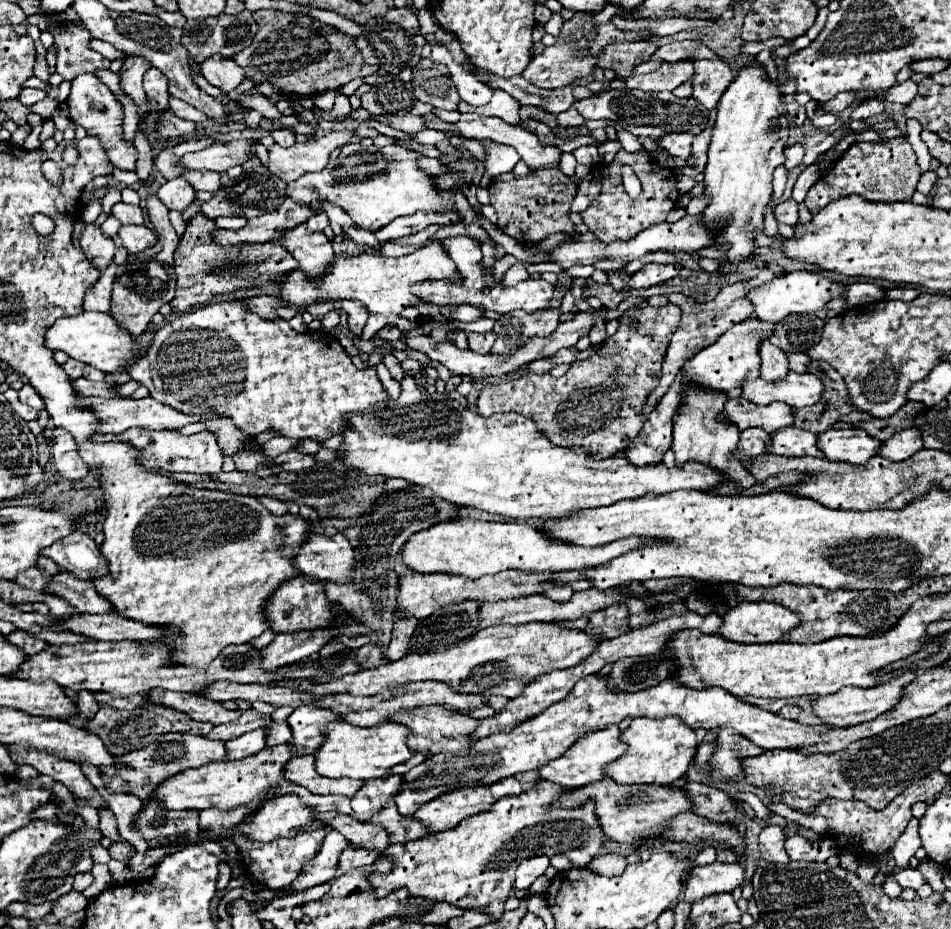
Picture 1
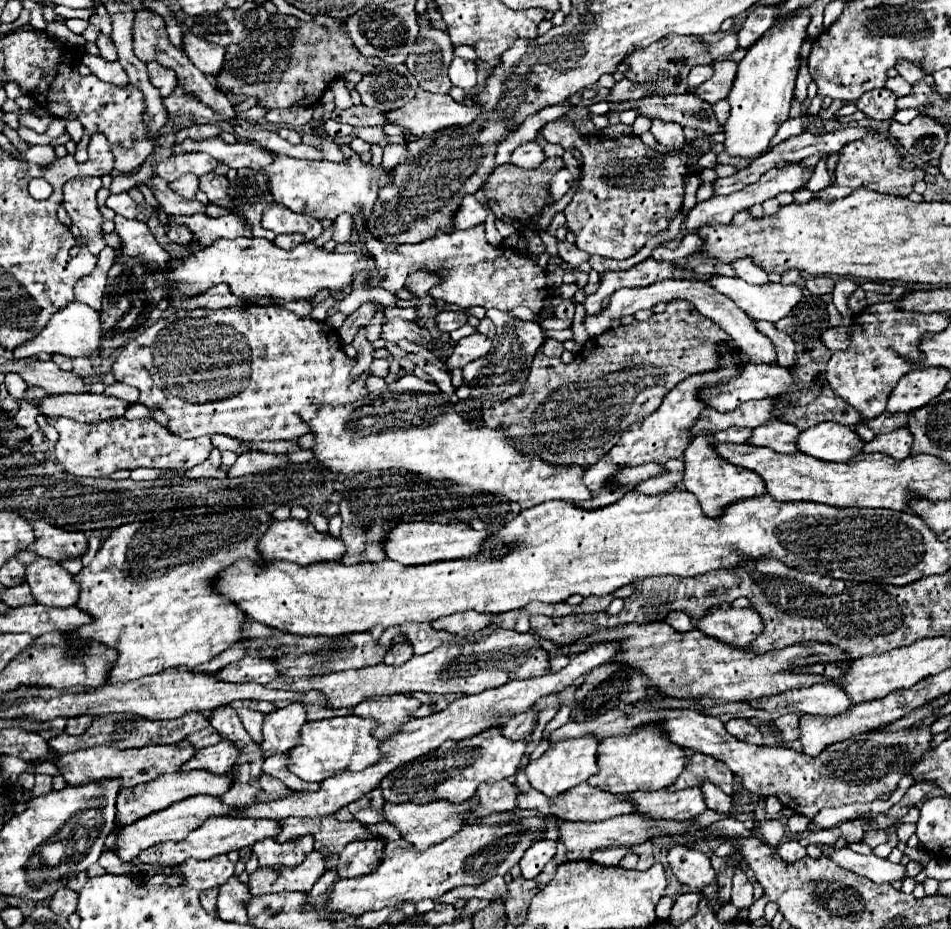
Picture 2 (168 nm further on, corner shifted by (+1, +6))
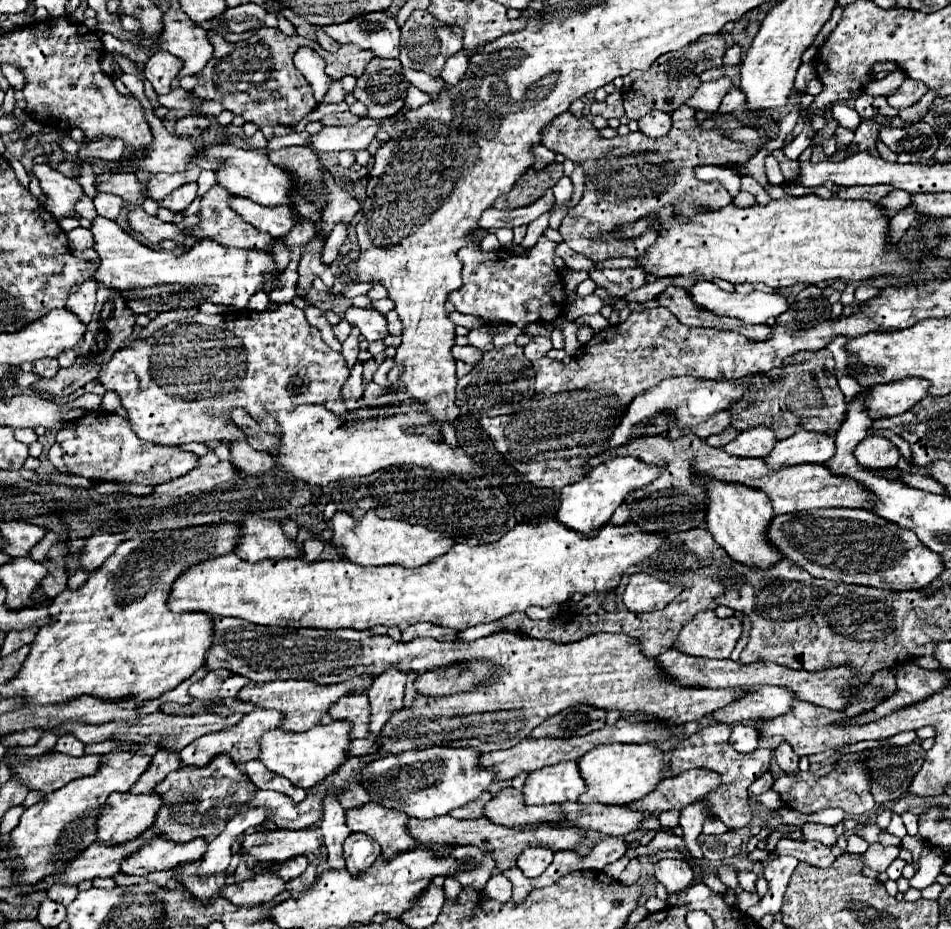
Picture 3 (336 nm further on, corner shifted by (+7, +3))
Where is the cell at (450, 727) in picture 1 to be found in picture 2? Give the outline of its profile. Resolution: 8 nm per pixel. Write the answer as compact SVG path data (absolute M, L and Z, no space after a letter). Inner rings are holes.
M385 695L385 697L369 697L369 701L361 701L361 705L353 707L353 715L371 717L377 721L377 729L373 729L373 737L383 741L399 731L403 723L409 721L409 713L419 707L415 697L407 695Z

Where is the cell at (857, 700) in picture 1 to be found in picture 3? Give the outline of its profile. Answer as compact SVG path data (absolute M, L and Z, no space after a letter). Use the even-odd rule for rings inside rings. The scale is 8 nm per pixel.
M781 686L751 688L743 698L731 702L727 708L719 708L713 716L723 724L741 720L771 720L791 712L791 704L797 700L795 692Z

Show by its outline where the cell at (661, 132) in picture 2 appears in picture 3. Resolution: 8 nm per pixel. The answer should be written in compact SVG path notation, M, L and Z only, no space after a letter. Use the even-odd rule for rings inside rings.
M653 110L639 118L639 130L649 138L661 138L667 136L671 130L671 116L659 110Z

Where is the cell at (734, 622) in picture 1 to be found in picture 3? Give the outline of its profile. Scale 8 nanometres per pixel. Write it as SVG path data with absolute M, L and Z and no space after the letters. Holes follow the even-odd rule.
M705 610L683 626L675 646L691 656L729 658L739 636L741 620L737 616L717 618L713 610Z

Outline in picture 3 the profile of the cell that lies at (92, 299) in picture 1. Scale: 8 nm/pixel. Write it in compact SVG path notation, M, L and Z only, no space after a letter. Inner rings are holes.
M89 278L81 284L71 286L69 298L67 298L67 308L79 316L79 320L85 320L85 324L89 324L93 308L95 308L95 290L97 290L97 280Z

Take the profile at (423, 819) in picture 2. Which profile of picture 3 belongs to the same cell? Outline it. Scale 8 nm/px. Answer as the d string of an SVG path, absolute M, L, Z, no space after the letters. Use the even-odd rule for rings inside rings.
M375 802L347 812L347 826L351 832L363 832L375 838L387 858L419 846L419 842L409 834L407 822L409 816L405 812L383 808Z

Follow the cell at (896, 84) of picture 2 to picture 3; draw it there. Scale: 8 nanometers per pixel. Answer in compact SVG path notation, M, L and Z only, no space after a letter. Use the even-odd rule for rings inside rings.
M895 70L891 74L887 74L887 78L883 80L871 80L865 88L867 94L873 94L873 96L891 96L897 92L897 88L903 84L905 80L905 74L901 70Z

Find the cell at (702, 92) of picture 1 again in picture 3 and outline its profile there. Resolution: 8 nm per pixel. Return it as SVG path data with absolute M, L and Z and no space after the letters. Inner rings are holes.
M723 76L719 80L711 80L711 82L703 82L697 92L687 100L687 106L691 106L693 110L701 110L701 112L717 112L721 98L727 94L727 90L733 86L729 76Z

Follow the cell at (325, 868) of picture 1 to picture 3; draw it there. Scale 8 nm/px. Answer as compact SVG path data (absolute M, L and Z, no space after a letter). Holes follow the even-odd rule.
M259 872L239 884L227 884L223 888L223 896L239 906L257 906L271 902L279 892L287 890L287 880L283 880L277 872Z

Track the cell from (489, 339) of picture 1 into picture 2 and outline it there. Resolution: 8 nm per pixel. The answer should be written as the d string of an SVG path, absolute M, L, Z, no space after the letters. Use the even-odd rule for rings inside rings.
M473 333L473 335L461 339L455 345L455 351L449 357L449 361L447 361L449 373L453 373L453 371L465 367L467 363L471 363L471 361L487 355L489 349L491 349L491 339L485 337L485 335L481 335L481 333Z

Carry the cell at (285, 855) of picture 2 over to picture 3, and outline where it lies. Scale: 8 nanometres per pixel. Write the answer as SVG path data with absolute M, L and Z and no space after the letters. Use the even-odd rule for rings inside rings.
M297 856L297 858L291 858L287 862L283 862L281 870L279 870L279 876L283 876L285 880L293 880L297 876L303 874L303 870L307 868L307 858L305 856Z

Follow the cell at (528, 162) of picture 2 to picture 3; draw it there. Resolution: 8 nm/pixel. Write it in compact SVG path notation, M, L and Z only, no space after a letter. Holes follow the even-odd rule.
M535 144L531 148L531 154L535 156L535 162L533 162L535 170L541 170L541 168L545 168L547 164L551 164L555 160L555 154L549 148L545 148L543 144Z

